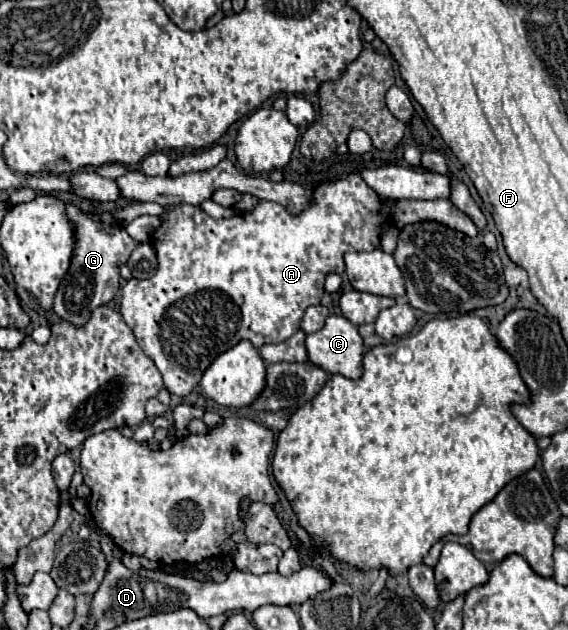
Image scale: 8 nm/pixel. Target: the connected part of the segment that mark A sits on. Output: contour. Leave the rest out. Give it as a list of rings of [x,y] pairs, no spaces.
[[[349,175],[349,177],[343,177],[343,179],[335,179],[335,181],[327,181],[323,185],[319,185],[315,191],[313,191],[313,199],[311,199],[311,205],[305,207],[299,215],[291,215],[287,213],[287,209],[279,203],[273,203],[273,201],[259,201],[259,205],[249,211],[249,213],[241,213],[241,215],[233,215],[229,219],[213,219],[211,215],[207,215],[203,209],[195,207],[195,205],[189,205],[189,203],[181,203],[177,207],[173,207],[171,211],[167,211],[161,219],[161,225],[159,229],[153,233],[151,237],[151,243],[155,247],[155,253],[157,253],[157,261],[159,261],[159,269],[157,273],[151,277],[151,279],[131,279],[123,285],[121,289],[121,305],[119,305],[119,311],[121,315],[125,317],[125,323],[133,329],[135,333],[135,339],[139,343],[139,347],[143,349],[143,353],[155,363],[155,367],[161,371],[163,375],[163,381],[165,381],[165,387],[169,393],[177,395],[177,397],[185,397],[189,395],[199,379],[201,379],[201,373],[211,365],[211,361],[221,355],[223,351],[227,351],[229,347],[237,345],[239,341],[247,339],[251,341],[257,349],[263,345],[263,343],[281,343],[285,339],[289,339],[293,333],[299,331],[299,323],[301,323],[301,317],[305,313],[307,307],[311,305],[317,305],[325,293],[323,289],[323,283],[325,283],[325,277],[327,273],[341,273],[343,271],[343,255],[347,251],[373,251],[373,249],[379,249],[379,243],[381,243],[381,229],[385,225],[391,223],[391,215],[393,215],[393,205],[395,201],[391,199],[383,199],[379,197],[363,179],[361,175]]]

